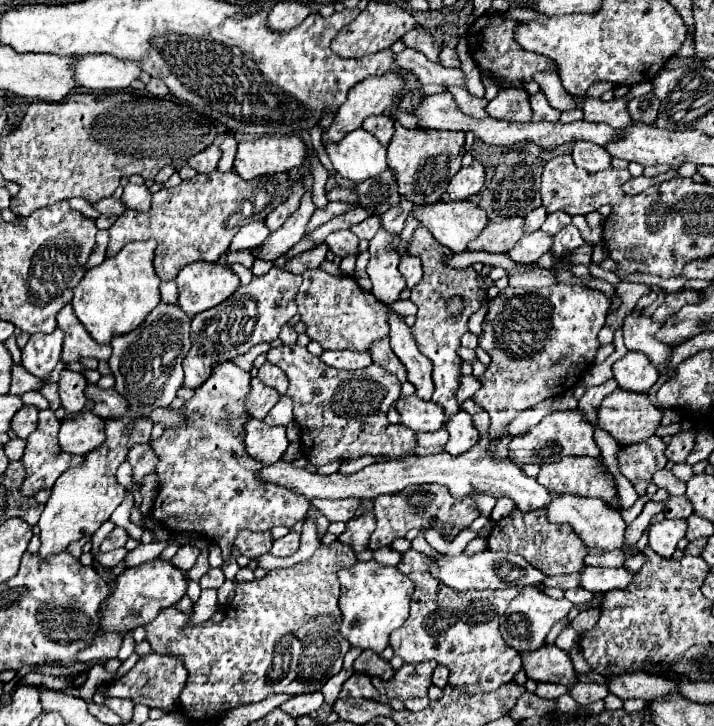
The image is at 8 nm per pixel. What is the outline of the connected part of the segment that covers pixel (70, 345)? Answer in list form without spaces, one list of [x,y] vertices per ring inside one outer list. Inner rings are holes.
[[[66,304],[58,314],[56,314],[58,328],[64,332],[64,348],[62,348],[62,362],[78,362],[82,356],[92,356],[96,360],[108,360],[110,356],[110,346],[108,344],[98,344],[88,336],[80,320],[74,316],[74,310],[70,304]]]

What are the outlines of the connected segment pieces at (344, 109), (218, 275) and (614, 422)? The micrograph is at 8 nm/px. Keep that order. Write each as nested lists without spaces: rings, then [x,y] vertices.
[[[378,76],[356,84],[346,102],[338,108],[332,126],[322,134],[324,142],[340,142],[348,132],[362,126],[368,116],[386,114],[394,106],[392,92],[396,92],[396,76]]]
[[[192,262],[178,272],[176,284],[178,306],[188,316],[194,316],[224,302],[240,286],[240,280],[230,268],[218,262]]]
[[[616,388],[606,396],[598,410],[598,424],[604,428],[618,444],[638,444],[654,434],[660,426],[662,412],[646,404],[644,394],[626,392]]]

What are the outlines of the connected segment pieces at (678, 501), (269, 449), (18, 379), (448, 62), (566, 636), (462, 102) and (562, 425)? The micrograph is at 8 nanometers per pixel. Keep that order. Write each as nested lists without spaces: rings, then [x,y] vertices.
[[[670,496],[664,504],[666,518],[688,518],[692,512],[692,504],[686,496]]]
[[[250,418],[246,424],[246,450],[248,454],[262,464],[276,464],[282,460],[288,448],[286,428],[268,426],[262,420]]]
[[[13,364],[11,375],[9,393],[12,395],[21,396],[29,391],[39,391],[43,386],[41,380],[27,372],[22,365]]]
[[[444,48],[444,50],[440,52],[440,62],[442,62],[444,66],[448,66],[448,68],[460,66],[460,58],[458,58],[456,50],[452,50],[452,48]]]
[[[565,627],[557,637],[555,644],[563,650],[569,652],[576,644],[579,634],[572,627]]]
[[[448,86],[448,92],[454,96],[458,108],[460,108],[464,114],[468,114],[468,116],[472,116],[472,118],[484,118],[484,116],[488,116],[486,110],[484,110],[486,104],[488,104],[486,98],[476,98],[476,96],[472,96],[464,86]]]
[[[580,410],[544,416],[540,420],[540,424],[536,424],[528,432],[514,436],[512,442],[508,444],[508,450],[510,450],[508,458],[522,466],[524,464],[540,464],[542,466],[542,464],[550,464],[550,462],[560,462],[566,456],[590,456],[590,458],[600,456],[600,448],[594,440],[594,428],[582,418]]]

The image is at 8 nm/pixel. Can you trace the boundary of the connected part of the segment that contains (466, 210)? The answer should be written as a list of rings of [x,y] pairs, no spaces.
[[[440,200],[432,206],[414,206],[410,214],[452,252],[464,252],[468,240],[476,238],[488,224],[486,212],[468,200]]]

